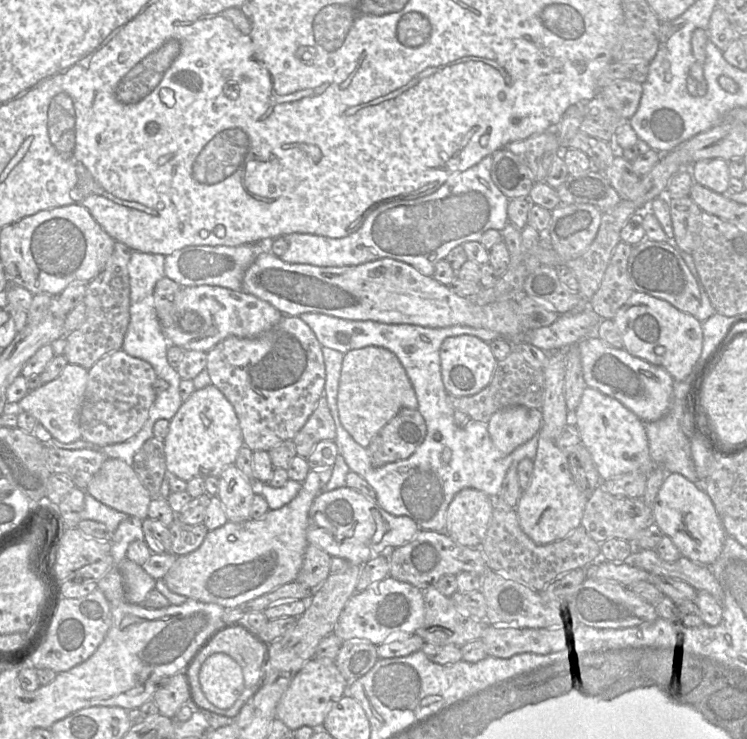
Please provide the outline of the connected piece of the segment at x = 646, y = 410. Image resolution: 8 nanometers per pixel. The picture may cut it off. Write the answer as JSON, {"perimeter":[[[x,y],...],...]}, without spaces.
{"perimeter":[[[585,337],[578,342],[578,347],[581,353],[583,377],[588,387],[617,399],[644,423],[659,420],[667,413],[672,402],[674,379],[665,369],[631,355],[624,348],[611,347],[599,337]]]}

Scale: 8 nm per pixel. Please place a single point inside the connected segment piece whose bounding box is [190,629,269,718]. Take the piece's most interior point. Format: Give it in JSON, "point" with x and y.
{"point":[251,654]}

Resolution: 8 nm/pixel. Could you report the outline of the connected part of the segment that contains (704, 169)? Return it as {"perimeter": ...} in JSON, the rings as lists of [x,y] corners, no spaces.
{"perimeter":[[[723,159],[700,160],[690,167],[693,181],[714,191],[725,194],[731,178],[728,162]]]}

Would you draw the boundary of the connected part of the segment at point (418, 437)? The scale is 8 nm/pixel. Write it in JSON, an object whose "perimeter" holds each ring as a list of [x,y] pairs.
{"perimeter":[[[402,408],[367,447],[374,468],[405,460],[422,444],[427,426],[418,409]]]}

